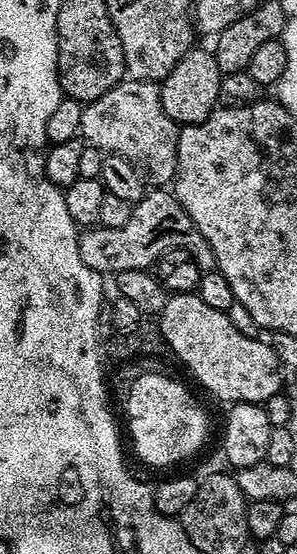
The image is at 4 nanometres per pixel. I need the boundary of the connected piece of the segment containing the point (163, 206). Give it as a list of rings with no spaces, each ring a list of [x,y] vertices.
[[[149,190],[133,205],[131,218],[118,228],[102,228],[94,226],[82,231],[77,237],[79,254],[91,270],[102,274],[116,274],[132,268],[148,269],[164,252],[172,248],[186,248],[195,258],[202,272],[216,269],[217,263],[213,257],[211,246],[203,234],[191,222],[187,210],[177,201],[176,196],[169,190]]]

